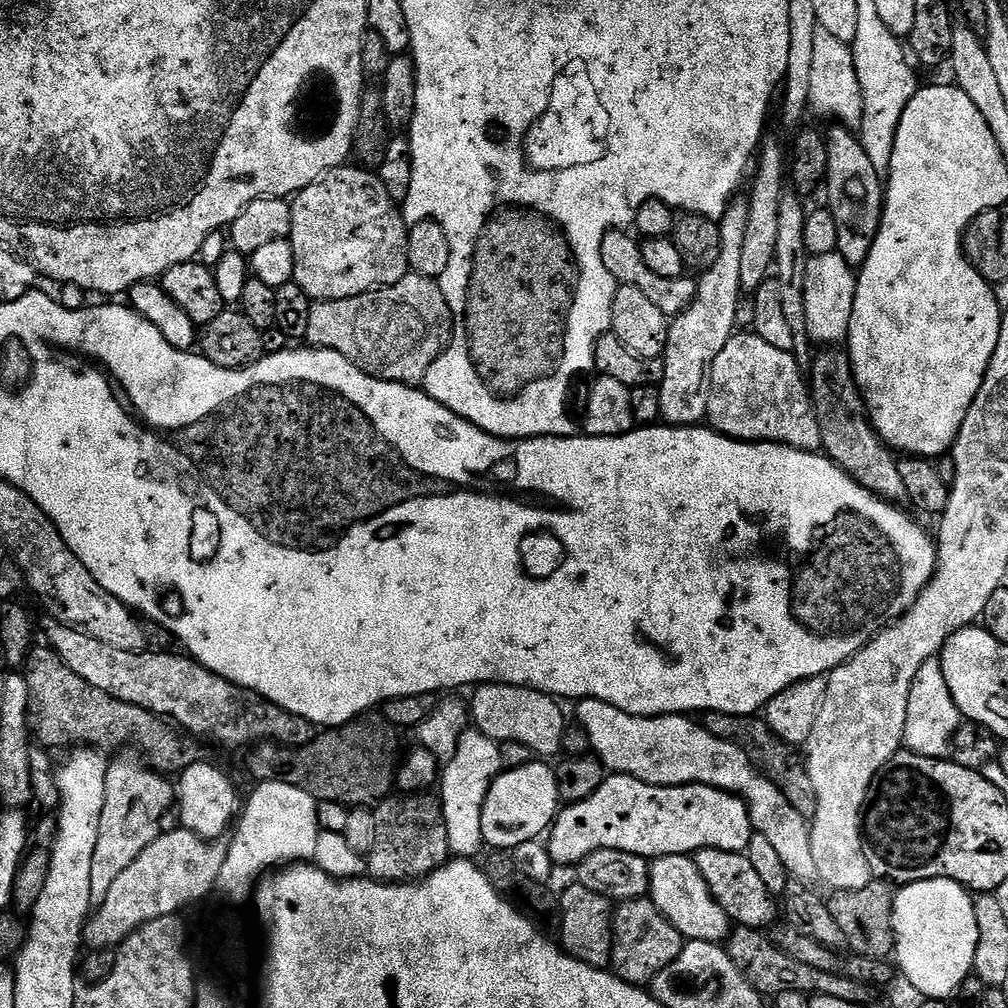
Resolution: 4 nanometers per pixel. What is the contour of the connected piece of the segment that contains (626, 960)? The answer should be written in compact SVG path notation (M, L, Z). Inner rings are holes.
M643 898L621 903L615 909L612 922L612 962L611 971L627 984L651 985L652 980L678 958L684 949L685 939L658 909L651 899Z

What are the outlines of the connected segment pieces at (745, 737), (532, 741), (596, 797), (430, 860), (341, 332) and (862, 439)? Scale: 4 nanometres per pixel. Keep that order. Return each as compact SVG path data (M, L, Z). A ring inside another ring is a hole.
M706 712L702 716L702 727L710 734L714 734L723 740L731 740L750 758L750 762L761 772L782 794L786 794L786 802L798 810L806 818L816 814L816 795L814 794L814 782L810 782L807 763L796 757L797 749L791 744L785 744L780 740L768 725L767 719L759 715L735 716L725 712Z
M482 684L473 692L476 693L470 699L470 720L475 731L497 742L522 742L522 746L530 746L532 753L540 758L552 758L548 756L561 751L566 719L553 697L513 684Z
M609 775L588 798L569 803L557 811L546 836L548 853L553 865L577 866L594 851L625 851L645 858L658 856L692 856L704 848L744 852L754 833L748 806L739 796L705 784L683 784L663 788L647 784L633 776Z
M393 794L375 805L374 847L366 857L366 872L371 879L386 884L419 882L449 859L444 810L435 795Z
M409 274L388 288L363 292L354 298L313 303L306 340L313 348L325 348L342 354L342 358L354 362L358 370L374 378L420 386L424 383L428 367L444 353L446 346L452 341L452 315L450 306L435 279Z
M820 350L815 353L810 369L810 391L812 408L818 418L818 430L822 430L823 455L875 496L897 506L903 505L908 495L906 482L902 482L902 474L896 465L897 457L868 421L847 351Z

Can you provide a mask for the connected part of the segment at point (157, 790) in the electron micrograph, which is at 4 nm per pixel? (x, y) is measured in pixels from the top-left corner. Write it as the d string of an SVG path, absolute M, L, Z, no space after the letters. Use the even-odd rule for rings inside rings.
M113 759L108 766L106 802L102 802L102 822L98 822L98 846L94 846L94 862L90 862L90 894L96 906L106 898L118 874L122 874L122 870L126 870L126 866L130 866L130 862L160 835L160 819L174 804L173 781L141 764L136 760Z

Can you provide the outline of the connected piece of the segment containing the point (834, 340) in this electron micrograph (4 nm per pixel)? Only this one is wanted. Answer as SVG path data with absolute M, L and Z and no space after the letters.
M835 251L828 255L809 257L804 277L808 339L820 346L843 345L848 338L850 314L854 310L857 275L853 267Z

